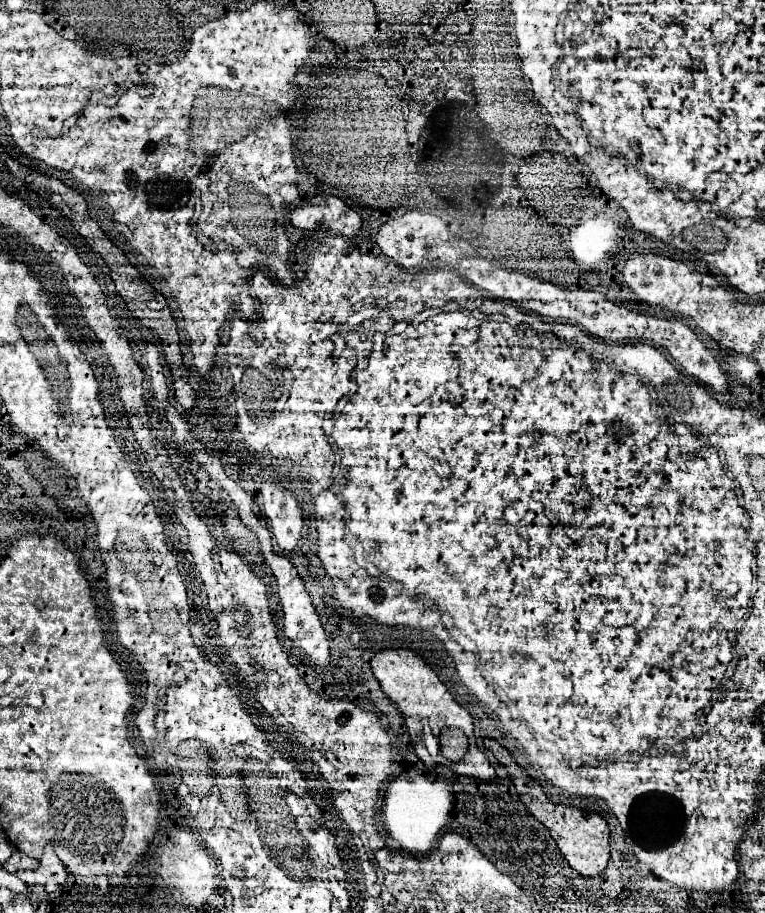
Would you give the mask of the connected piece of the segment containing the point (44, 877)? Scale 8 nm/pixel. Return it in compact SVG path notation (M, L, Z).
M45 846L43 850L43 856L39 860L39 866L35 870L25 870L25 872L19 872L19 878L29 884L29 886L45 886L49 882L55 882L55 884L65 884L67 880L67 870L65 866L61 866L61 860L53 854L53 848L51 846Z

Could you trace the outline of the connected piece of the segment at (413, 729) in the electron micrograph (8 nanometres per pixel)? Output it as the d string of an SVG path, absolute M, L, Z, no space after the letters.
M385 648L371 658L371 668L383 692L403 712L411 738L423 732L423 726L429 726L435 736L441 732L441 728L447 726L447 710L451 708L451 702L457 700L451 696L447 686L441 682L437 672L427 664L423 656L419 656L411 648Z

